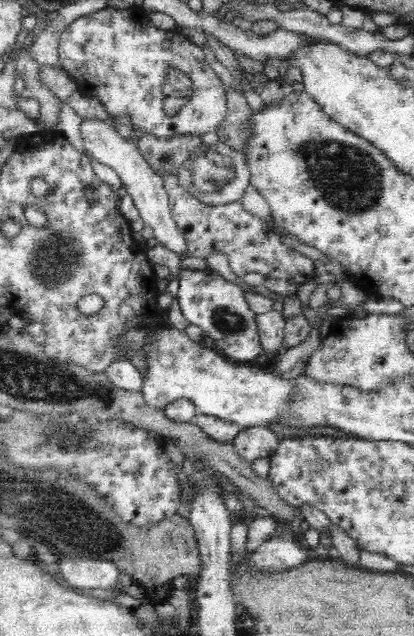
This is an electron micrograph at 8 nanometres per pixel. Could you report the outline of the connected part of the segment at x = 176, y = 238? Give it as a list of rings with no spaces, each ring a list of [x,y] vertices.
[[[84,118],[81,126],[82,143],[84,149],[92,159],[98,160],[113,168],[122,186],[132,196],[136,208],[139,210],[140,218],[145,224],[153,229],[153,236],[162,246],[176,252],[176,254],[188,254],[188,243],[184,239],[181,230],[173,217],[170,198],[166,187],[163,185],[163,178],[154,171],[148,161],[142,156],[137,142],[131,142],[122,137],[113,125],[106,124],[100,119]]]

